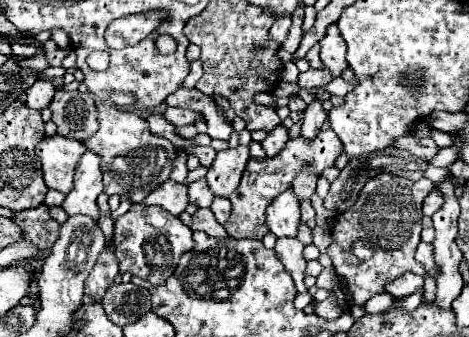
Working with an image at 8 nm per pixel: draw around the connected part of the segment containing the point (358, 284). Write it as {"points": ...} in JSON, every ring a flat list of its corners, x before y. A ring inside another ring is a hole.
{"points":[[381,172,369,178,369,182,359,192,357,202,337,216,337,222,331,232,333,242,327,248,327,254,331,256,333,268,337,276,345,282,347,292,353,300,351,314,355,320,365,316,365,302,375,294,383,294,385,286,395,278,403,276,409,270,419,276,427,276,425,268,413,258,413,254,417,250,421,234,421,206,425,196,433,188,435,184,429,178,411,182,407,178],[355,242,367,242,373,250,373,256,369,260,359,260,353,254]]}

